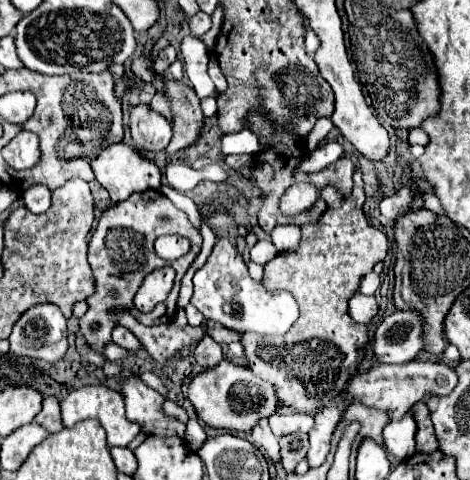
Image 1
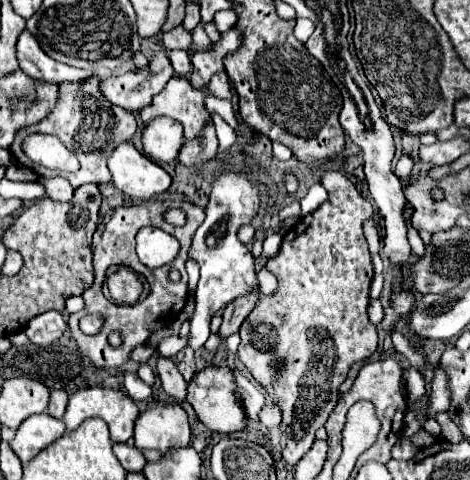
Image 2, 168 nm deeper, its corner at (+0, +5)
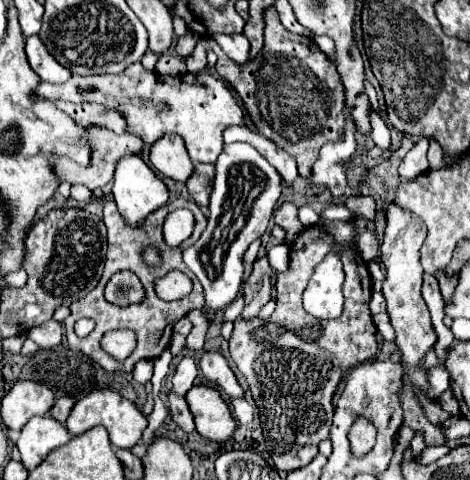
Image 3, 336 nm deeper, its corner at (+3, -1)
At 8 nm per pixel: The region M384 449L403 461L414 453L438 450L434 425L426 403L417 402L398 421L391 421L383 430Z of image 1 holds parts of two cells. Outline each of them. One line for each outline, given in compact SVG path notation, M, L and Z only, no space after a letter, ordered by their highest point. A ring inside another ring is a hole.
M417 402L412 406L412 410L418 425L415 436L417 452L433 453L438 450L439 441L432 424L429 408L426 403Z
M412 409L407 410L398 421L391 421L383 430L384 449L395 458L403 461L408 456L418 453L416 449L416 433L418 425Z

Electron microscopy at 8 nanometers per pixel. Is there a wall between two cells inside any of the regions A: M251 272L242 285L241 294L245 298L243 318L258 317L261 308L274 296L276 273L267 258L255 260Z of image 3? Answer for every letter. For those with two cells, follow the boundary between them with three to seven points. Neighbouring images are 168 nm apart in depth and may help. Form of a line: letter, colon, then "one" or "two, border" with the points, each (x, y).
A: one

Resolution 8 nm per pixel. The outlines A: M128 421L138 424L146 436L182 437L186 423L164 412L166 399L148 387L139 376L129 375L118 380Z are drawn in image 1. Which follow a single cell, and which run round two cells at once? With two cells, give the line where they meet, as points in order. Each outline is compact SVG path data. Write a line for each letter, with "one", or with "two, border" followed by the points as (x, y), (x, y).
A: one

